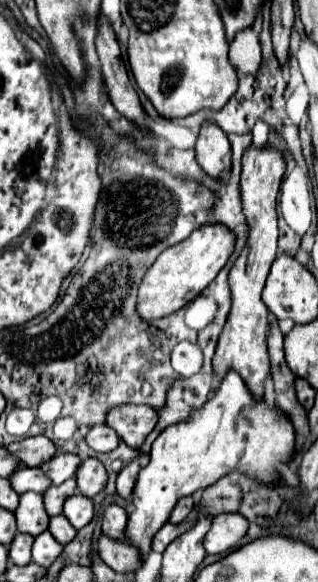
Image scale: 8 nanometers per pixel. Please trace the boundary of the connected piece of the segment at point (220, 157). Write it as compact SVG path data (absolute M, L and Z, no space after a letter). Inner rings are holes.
M203 124L197 144L195 144L197 164L211 178L221 178L225 170L231 168L231 144L223 130L211 124Z

